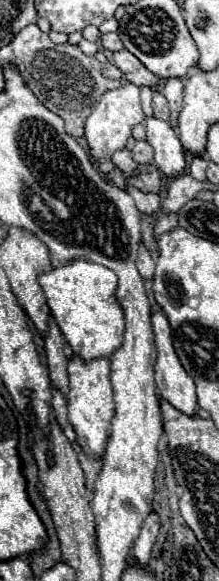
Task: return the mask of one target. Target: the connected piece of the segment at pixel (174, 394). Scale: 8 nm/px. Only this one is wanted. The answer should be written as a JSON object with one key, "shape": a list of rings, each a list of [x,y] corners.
{"shape":[[[161,311],[151,313],[155,343],[159,349],[157,365],[155,365],[155,385],[165,401],[169,401],[175,409],[185,415],[193,415],[197,409],[197,395],[195,383],[181,367],[177,353],[171,341],[169,321]]]}

